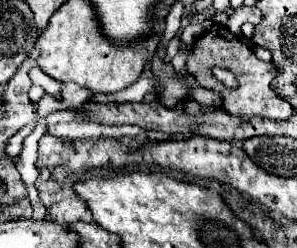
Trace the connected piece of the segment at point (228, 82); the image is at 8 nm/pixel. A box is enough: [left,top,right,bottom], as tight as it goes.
[212,67,236,87]

